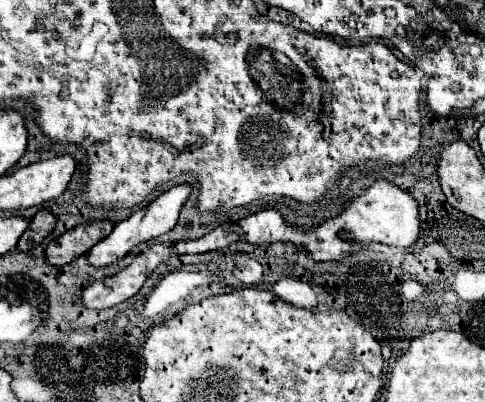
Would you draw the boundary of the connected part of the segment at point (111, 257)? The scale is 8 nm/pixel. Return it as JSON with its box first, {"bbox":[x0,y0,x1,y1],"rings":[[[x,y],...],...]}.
{"bbox":[87,184,191,268],"rings":[[[179,184],[167,192],[163,192],[157,200],[153,200],[147,208],[141,208],[137,212],[133,212],[127,220],[119,222],[113,232],[99,244],[95,244],[95,248],[87,254],[87,262],[95,268],[101,268],[101,266],[111,266],[111,264],[117,264],[121,258],[125,258],[137,244],[141,242],[147,242],[147,240],[153,240],[161,234],[167,234],[175,224],[177,224],[177,218],[179,218],[179,210],[183,208],[187,196],[191,194],[191,186],[189,184]]]}

